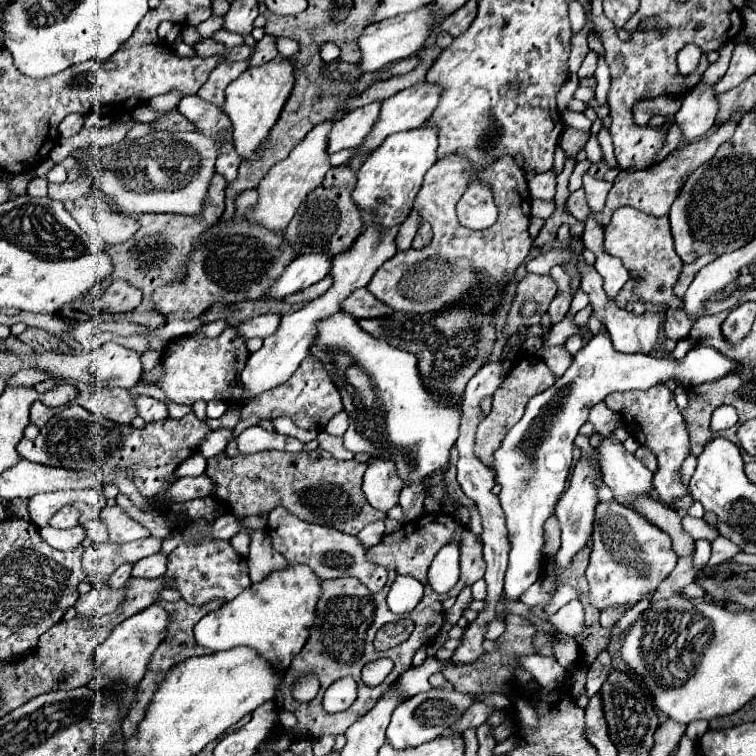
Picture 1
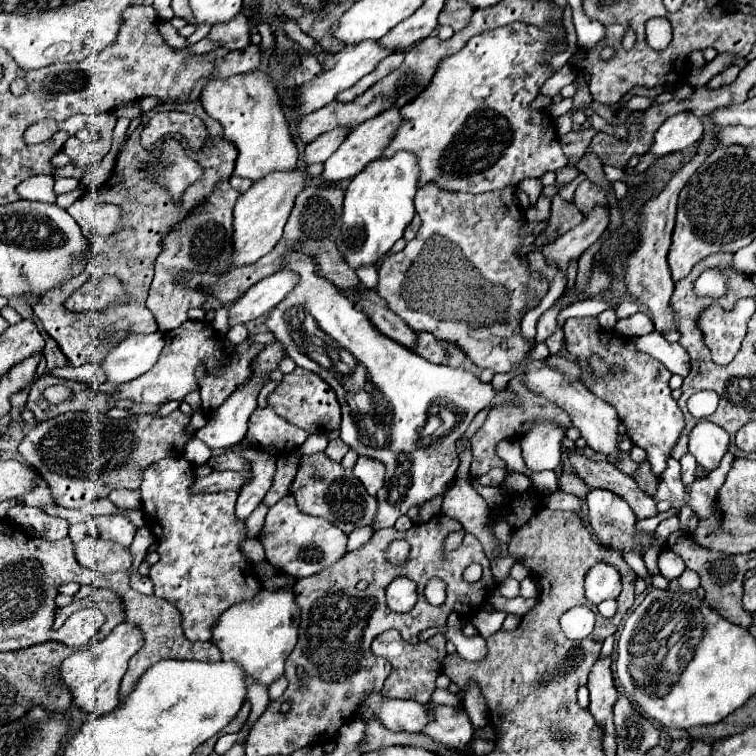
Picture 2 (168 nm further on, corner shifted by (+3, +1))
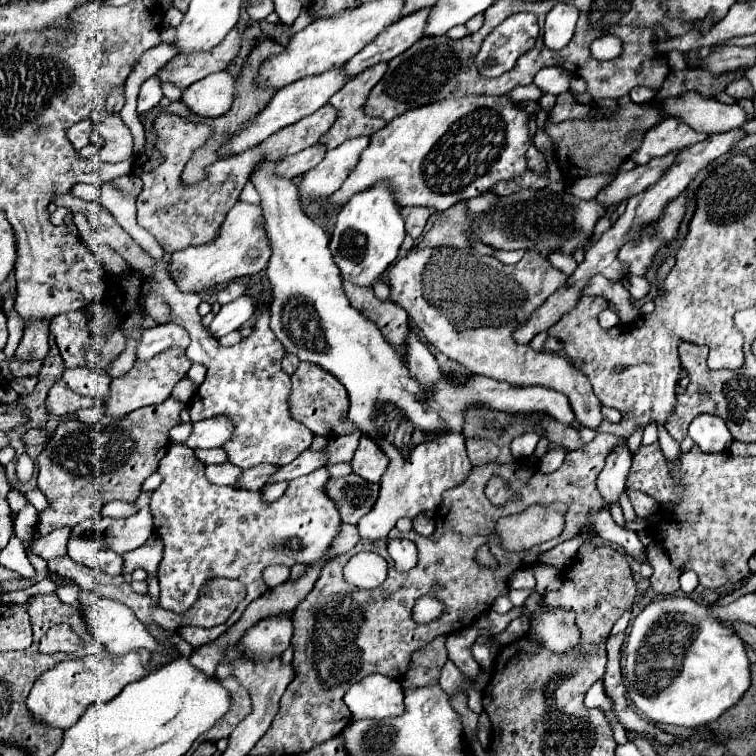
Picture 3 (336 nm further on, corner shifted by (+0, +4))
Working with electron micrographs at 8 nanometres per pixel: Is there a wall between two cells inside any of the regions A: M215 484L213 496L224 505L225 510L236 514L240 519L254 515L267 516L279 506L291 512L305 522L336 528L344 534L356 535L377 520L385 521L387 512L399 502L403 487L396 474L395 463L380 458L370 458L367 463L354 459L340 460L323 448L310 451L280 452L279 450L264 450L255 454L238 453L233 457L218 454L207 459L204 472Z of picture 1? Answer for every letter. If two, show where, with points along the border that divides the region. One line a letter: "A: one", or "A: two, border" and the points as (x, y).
A: two, border (366, 463), (361, 479), (361, 489), (366, 499), (375, 508), (385, 513)

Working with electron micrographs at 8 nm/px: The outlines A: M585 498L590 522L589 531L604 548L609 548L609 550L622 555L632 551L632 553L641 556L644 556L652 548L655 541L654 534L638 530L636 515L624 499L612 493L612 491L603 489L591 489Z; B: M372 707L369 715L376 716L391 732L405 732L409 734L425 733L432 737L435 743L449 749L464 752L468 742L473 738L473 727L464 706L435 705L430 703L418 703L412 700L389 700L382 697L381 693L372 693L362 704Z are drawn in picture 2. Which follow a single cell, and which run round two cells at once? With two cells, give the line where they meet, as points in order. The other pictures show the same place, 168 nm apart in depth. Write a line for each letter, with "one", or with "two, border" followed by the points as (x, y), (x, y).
A: one
B: two, border (430, 704), (429, 708), (432, 712), (432, 719), (421, 732)

